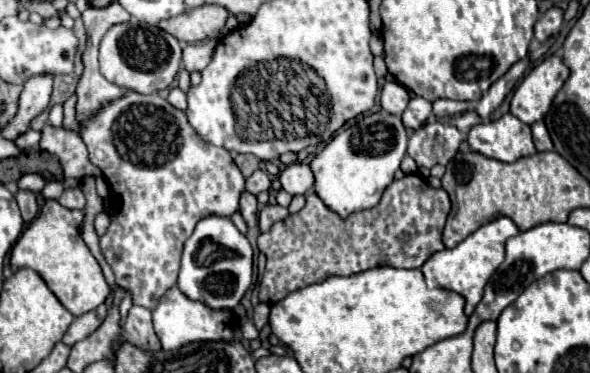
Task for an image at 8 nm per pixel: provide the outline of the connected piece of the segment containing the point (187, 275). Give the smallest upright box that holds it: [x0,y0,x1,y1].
[178,215,252,309]

